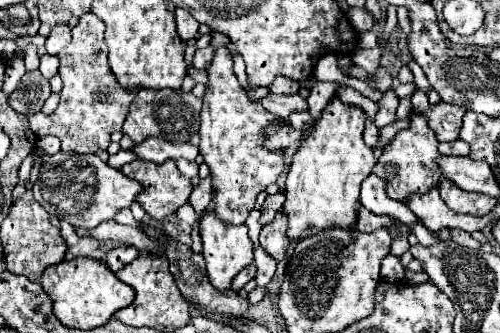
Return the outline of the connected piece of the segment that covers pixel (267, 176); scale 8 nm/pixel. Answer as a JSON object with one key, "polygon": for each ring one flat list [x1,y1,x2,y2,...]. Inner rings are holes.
{"polygon":[[218,47,212,65,208,67,208,87,204,95,204,105,200,111,200,155,206,155,206,165,210,167,210,177,212,177,212,189,214,189,214,199,212,199,212,211,220,221,228,221,232,225,242,225,250,213,250,209,256,203,256,195,264,191,268,185,276,183,280,173,284,171,284,149,270,151,264,145,264,127,268,123,276,121,272,113,268,113,262,105,252,103,238,83,234,71,232,71,232,57,226,47]]}

